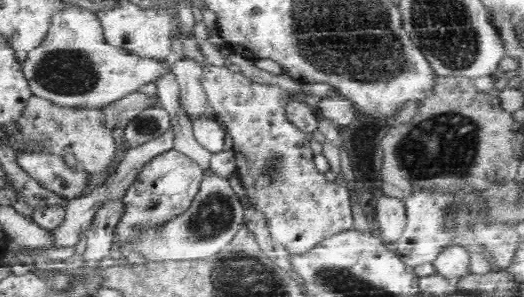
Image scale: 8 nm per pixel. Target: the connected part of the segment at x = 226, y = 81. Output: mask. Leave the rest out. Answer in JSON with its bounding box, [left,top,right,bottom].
[200,65,354,255]

